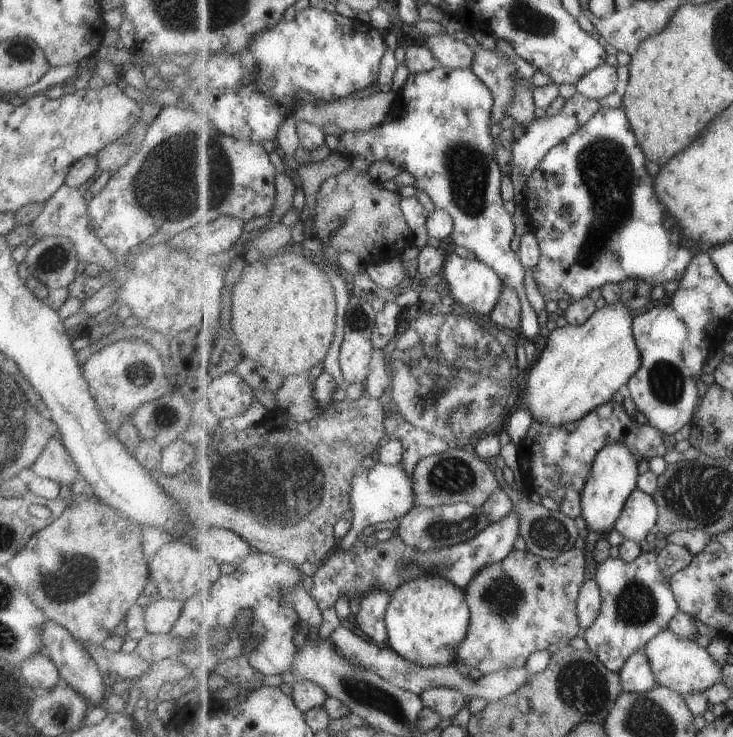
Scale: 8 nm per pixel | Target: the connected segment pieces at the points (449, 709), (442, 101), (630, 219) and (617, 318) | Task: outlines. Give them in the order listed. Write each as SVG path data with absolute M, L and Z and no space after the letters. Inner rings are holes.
M436 687L421 694L426 707L437 710L444 718L458 716L466 704L467 696L452 687Z
M443 65L440 68L435 68L433 71L411 73L406 86L404 86L399 95L395 98L391 108L387 113L383 114L382 123L380 125L377 124L376 127L372 127L372 130L363 133L345 133L345 135L340 138L337 150L342 156L350 159L361 156L371 162L375 162L376 160L384 160L384 158L388 158L388 160L394 161L395 164L401 164L406 170L416 176L418 181L415 186L418 189L425 191L432 198L437 209L447 211L454 218L454 229L450 235L449 244L470 248L478 258L487 262L489 265L492 265L492 268L495 268L499 272L499 275L506 284L513 286L520 293L521 299L523 300L523 326L520 333L523 335L523 338L528 336L528 340L532 340L532 338L536 338L536 336L542 332L543 324L540 324L540 314L536 312L536 308L532 306L532 302L530 302L530 298L528 298L528 288L526 288L526 270L528 268L523 263L519 251L515 252L514 248L512 248L512 240L514 240L514 236L516 236L516 222L514 222L514 216L506 210L507 200L504 198L503 193L503 176L507 171L502 168L497 159L496 147L500 141L498 138L492 138L495 102L494 91L478 76L478 74L475 73L474 69L453 69Z
M602 107L600 112L577 133L574 133L569 139L563 140L558 146L555 146L544 158L543 162L537 168L537 171L531 176L529 191L525 196L525 212L529 217L531 229L535 231L541 242L543 257L540 264L533 268L534 277L539 290L546 298L546 302L554 300L557 303L566 300L566 302L575 303L584 297L591 296L592 291L602 289L608 283L619 283L628 280L630 277L636 277L650 282L650 284L664 284L669 280L682 280L693 260L702 252L712 248L711 244L704 244L694 240L684 232L684 227L679 224L679 220L673 215L667 206L660 200L655 191L655 177L648 170L647 152L638 140L637 134L633 131L632 121L625 107L612 108ZM562 208L569 210L569 215L562 216Z
M608 304L603 309L598 309L596 314L585 322L583 325L573 325L572 323L568 323L565 327L557 327L554 331L549 335L549 339L547 342L547 346L544 349L544 352L540 359L533 363L529 368L527 374L527 387L525 387L525 391L523 391L523 403L526 404L527 407L534 413L534 416L539 421L543 423L561 427L569 425L570 423L582 420L586 415L589 415L592 411L595 411L596 408L602 406L604 403L611 401L614 398L614 395L622 388L622 386L626 386L631 382L632 377L640 370L640 367L643 366L643 352L639 347L639 342L635 335L635 318L630 314L630 310L632 308L625 304L617 304L610 305Z

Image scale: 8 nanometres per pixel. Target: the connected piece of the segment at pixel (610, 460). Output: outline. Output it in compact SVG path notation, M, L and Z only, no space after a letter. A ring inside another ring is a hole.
M624 443L608 445L599 452L591 478L583 492L583 516L588 530L597 531L603 536L614 530L627 507L628 500L639 488L639 462L639 458L631 451L629 445Z

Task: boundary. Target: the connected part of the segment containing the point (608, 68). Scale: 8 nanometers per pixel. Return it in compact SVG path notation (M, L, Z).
M603 64L589 72L578 84L580 93L601 101L616 91L622 90L619 67Z

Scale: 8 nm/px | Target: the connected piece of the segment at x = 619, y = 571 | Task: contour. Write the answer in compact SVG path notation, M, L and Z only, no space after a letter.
M659 549L640 555L636 560L627 561L621 556L610 557L604 564L598 565L596 580L601 586L603 605L598 620L583 636L589 648L594 651L614 672L622 672L624 665L642 648L655 639L661 632L671 628L672 619L681 611L678 597L672 586L672 579L662 568L659 560Z

